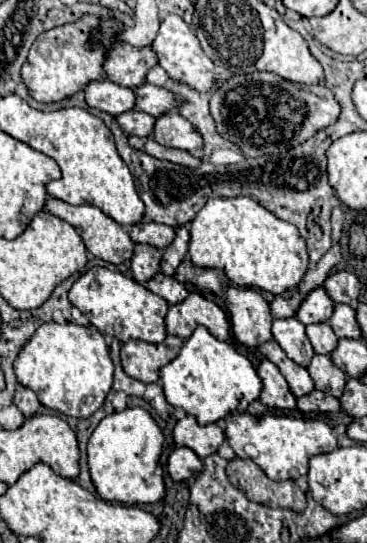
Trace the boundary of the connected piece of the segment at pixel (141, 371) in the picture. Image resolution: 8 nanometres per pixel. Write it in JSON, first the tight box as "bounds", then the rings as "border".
{"bounds":[121,335,183,383],"border":[[[167,335],[163,343],[127,341],[121,345],[123,371],[143,383],[159,381],[159,369],[173,361],[181,351],[183,339]]]}

